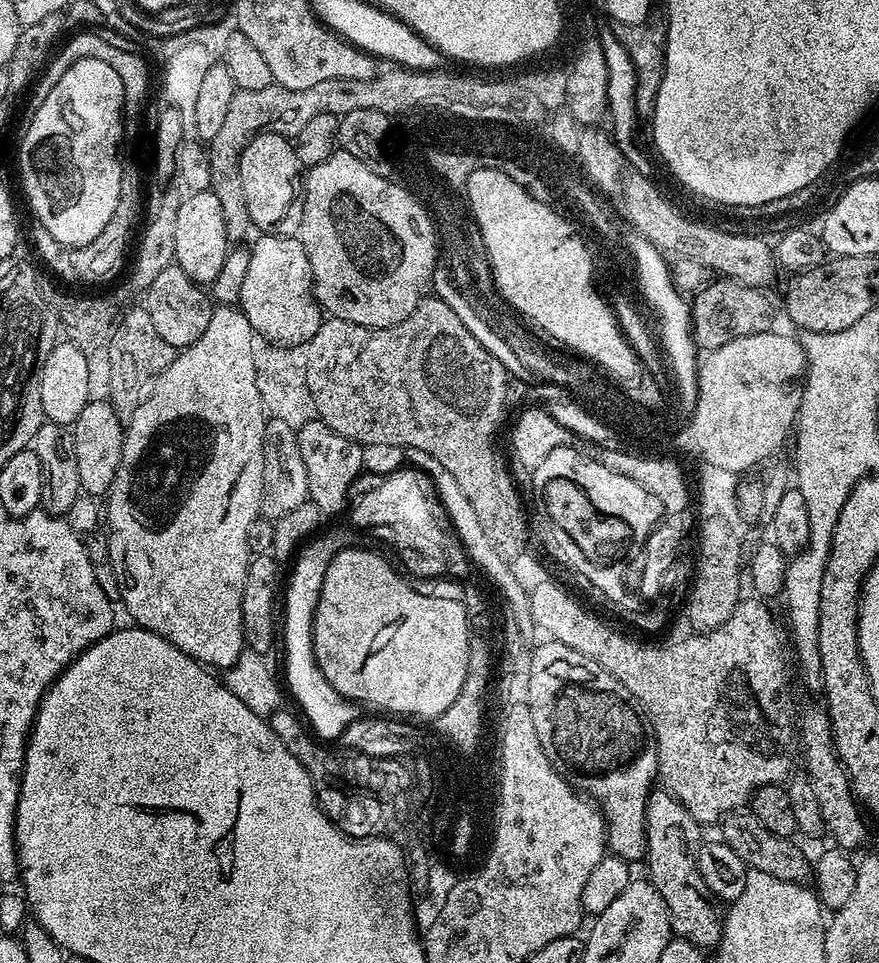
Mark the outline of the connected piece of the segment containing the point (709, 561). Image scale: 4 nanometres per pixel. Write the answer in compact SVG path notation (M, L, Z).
M715 516L714 518L703 518L698 524L698 534L700 530L700 553L695 553L695 571L694 583L691 585L692 593L688 596L688 620L693 624L697 633L712 632L718 626L722 626L722 622L726 622L726 618L730 618L730 614L734 614L736 605L742 599L740 593L740 559L745 559L746 540L736 540L736 536L732 536L732 528L728 528L728 524L724 524L724 516Z

